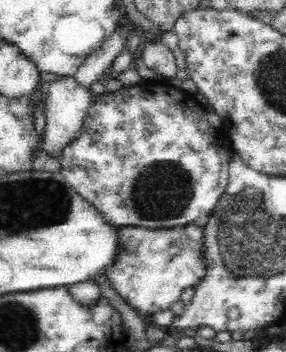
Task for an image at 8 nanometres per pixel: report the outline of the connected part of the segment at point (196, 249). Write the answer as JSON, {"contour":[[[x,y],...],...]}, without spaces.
{"contour":[[[194,223],[169,230],[143,227],[118,227],[115,237],[117,253],[101,276],[125,303],[140,314],[156,314],[170,309],[188,287],[193,288],[203,277],[203,230]]]}

